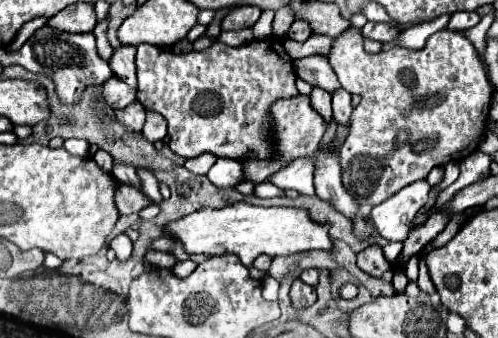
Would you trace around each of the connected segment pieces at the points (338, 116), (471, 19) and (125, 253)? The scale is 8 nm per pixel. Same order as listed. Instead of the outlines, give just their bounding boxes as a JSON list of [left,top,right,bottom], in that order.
[[332,89,352,125],[448,11,480,31],[110,233,132,259]]

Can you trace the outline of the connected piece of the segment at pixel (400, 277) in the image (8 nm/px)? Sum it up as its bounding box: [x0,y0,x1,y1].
[392,263,408,293]

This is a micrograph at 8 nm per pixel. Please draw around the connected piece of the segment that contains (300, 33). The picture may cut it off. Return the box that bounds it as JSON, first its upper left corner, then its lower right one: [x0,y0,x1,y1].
[288,21,312,43]

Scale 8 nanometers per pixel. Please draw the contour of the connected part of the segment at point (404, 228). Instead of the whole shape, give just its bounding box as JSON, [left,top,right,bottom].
[370,179,432,241]

